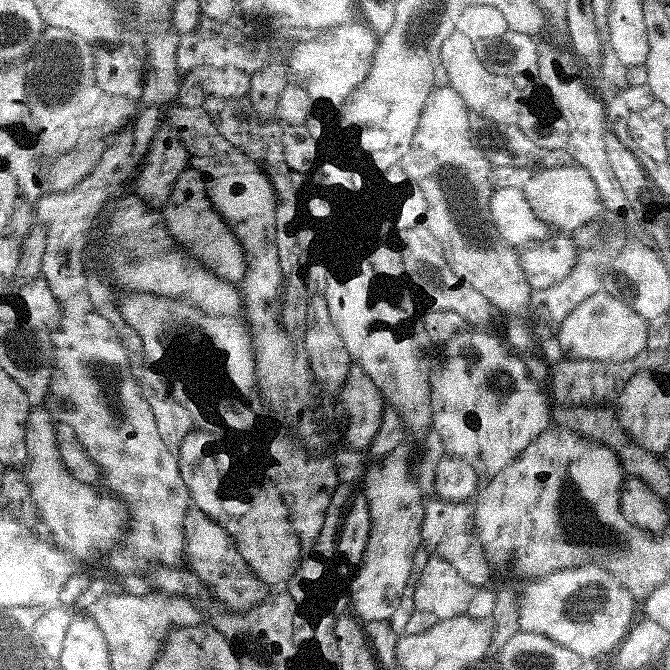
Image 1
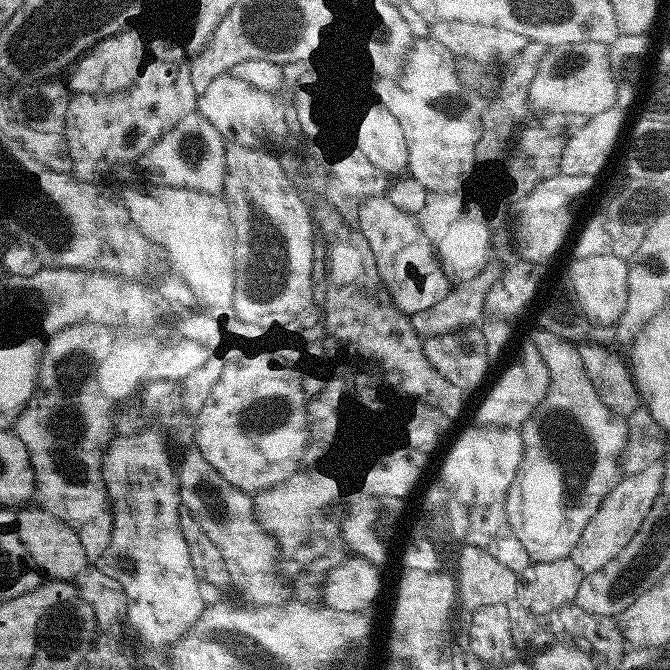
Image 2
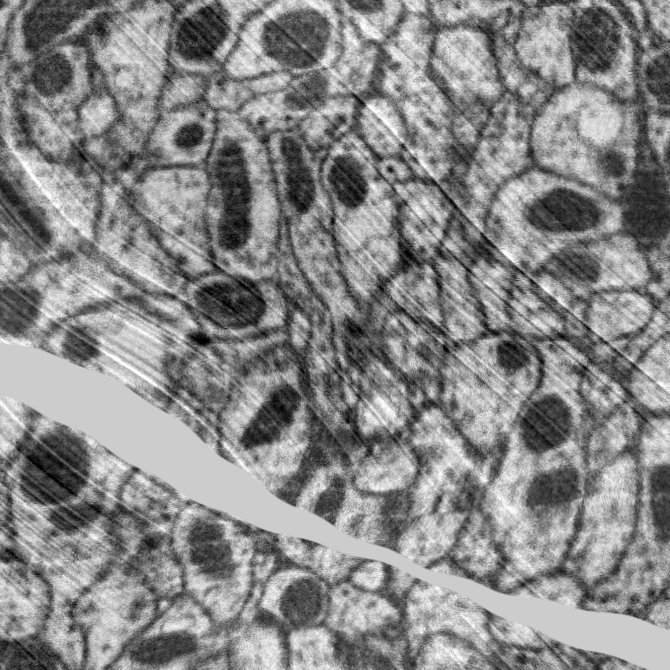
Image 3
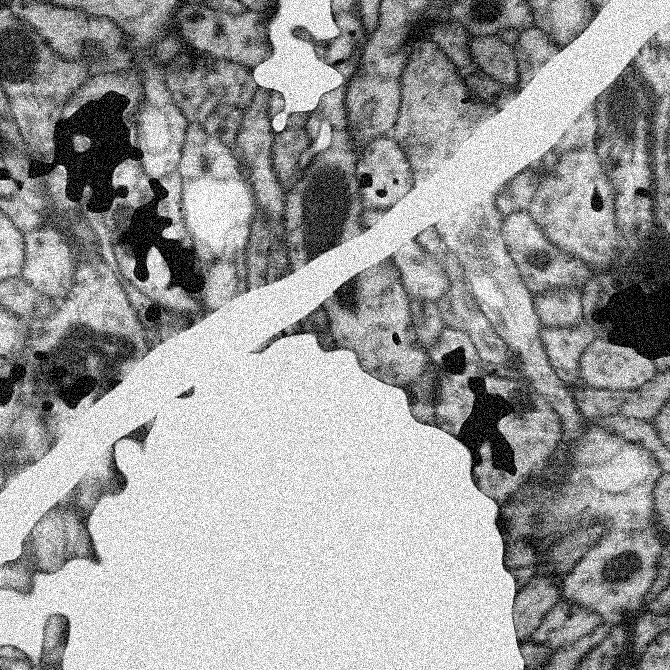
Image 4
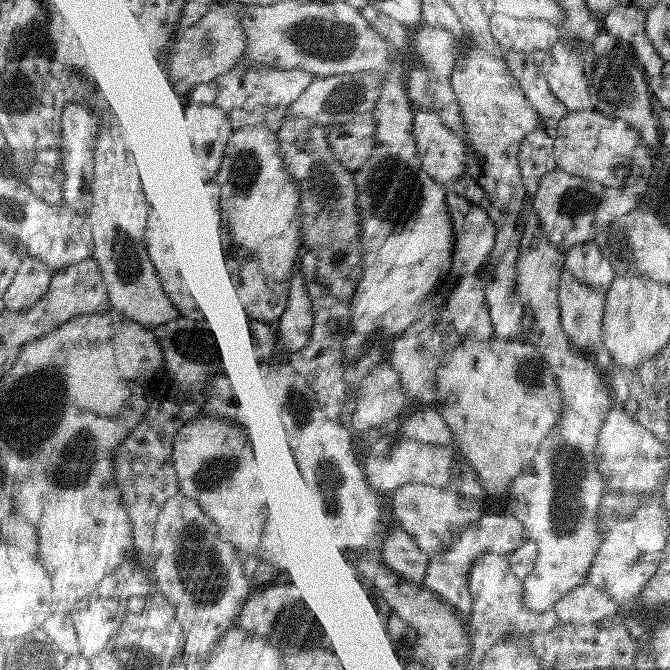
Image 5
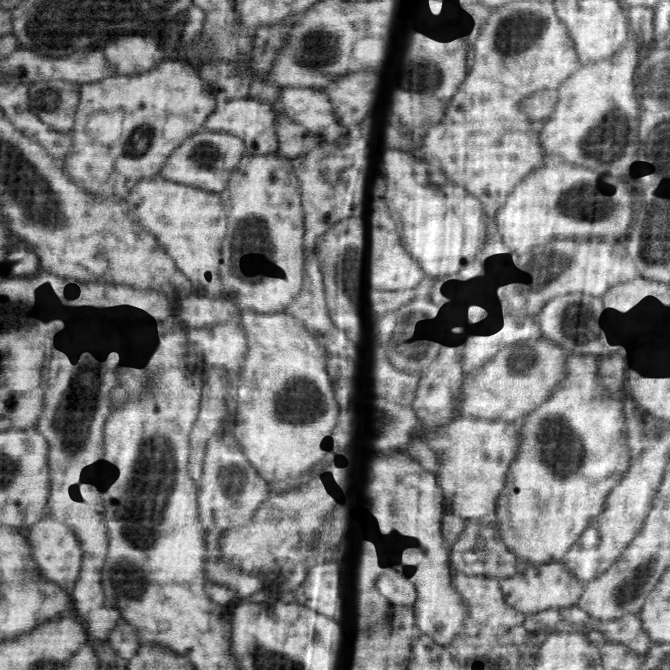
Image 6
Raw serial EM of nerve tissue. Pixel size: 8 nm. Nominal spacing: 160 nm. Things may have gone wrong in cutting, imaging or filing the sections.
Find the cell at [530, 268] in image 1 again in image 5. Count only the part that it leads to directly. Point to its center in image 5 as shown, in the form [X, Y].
[585, 261]

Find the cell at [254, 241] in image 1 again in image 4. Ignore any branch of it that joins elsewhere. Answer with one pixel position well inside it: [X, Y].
[219, 211]

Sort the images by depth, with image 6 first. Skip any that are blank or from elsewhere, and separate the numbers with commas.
6, 2, 3, 5, 4, 1

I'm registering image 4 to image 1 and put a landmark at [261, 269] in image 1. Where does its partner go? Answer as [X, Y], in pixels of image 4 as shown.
[223, 295]

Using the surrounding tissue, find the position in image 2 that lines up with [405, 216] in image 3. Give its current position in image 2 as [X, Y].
[441, 252]

